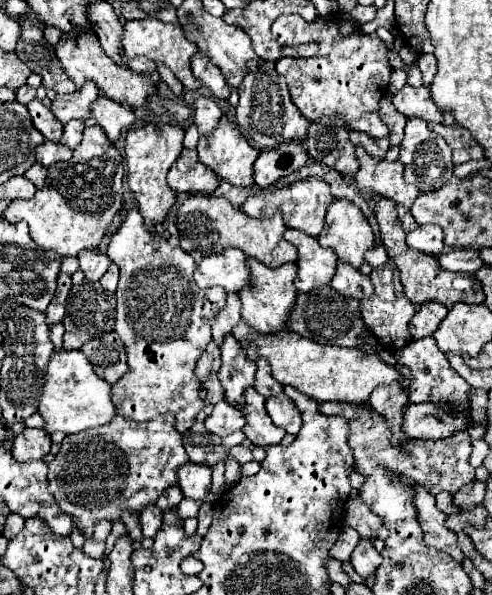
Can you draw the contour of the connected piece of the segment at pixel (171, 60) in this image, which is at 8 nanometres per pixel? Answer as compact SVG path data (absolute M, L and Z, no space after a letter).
M153 18L147 20L129 20L125 24L125 40L123 40L123 50L127 58L137 58L137 56L145 56L153 62L161 62L165 64L187 90L197 90L201 88L201 82L197 82L197 78L191 72L191 58L197 54L197 46L193 42L189 42L183 34L181 24L165 24Z

